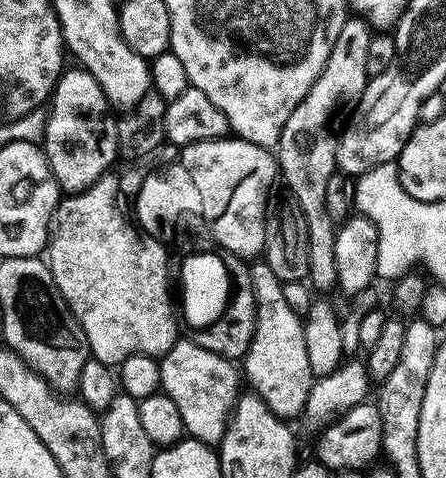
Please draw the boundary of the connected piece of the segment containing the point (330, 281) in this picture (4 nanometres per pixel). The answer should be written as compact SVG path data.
M348 16L337 35L337 43L333 43L333 51L329 51L329 59L325 59L321 75L317 75L313 87L309 87L305 99L293 107L293 115L289 115L277 146L277 169L282 184L283 181L287 184L292 199L296 201L292 202L298 208L301 225L305 230L309 281L316 290L334 290L339 283L335 254L337 223L329 219L329 211L325 208L325 191L329 187L329 179L337 172L335 160L339 133L335 129L335 116L346 105L347 108L354 106L365 91L369 80L367 68L372 36L372 26L364 18Z

